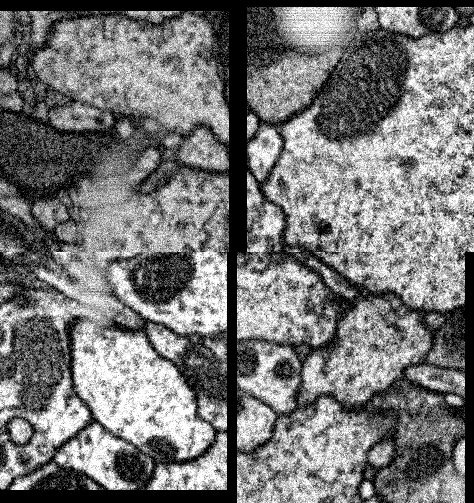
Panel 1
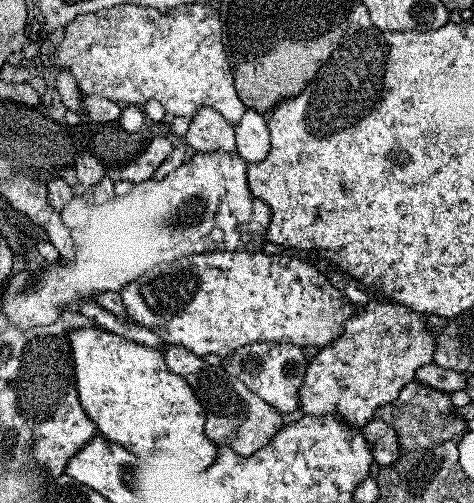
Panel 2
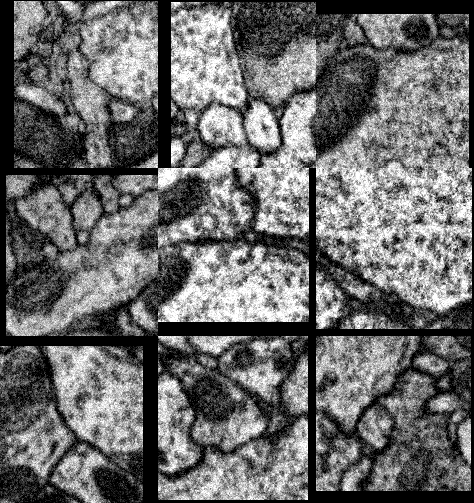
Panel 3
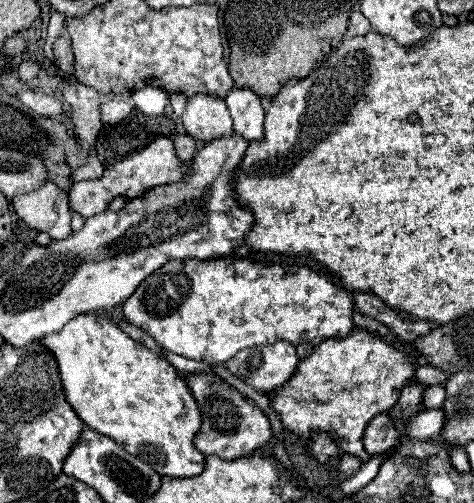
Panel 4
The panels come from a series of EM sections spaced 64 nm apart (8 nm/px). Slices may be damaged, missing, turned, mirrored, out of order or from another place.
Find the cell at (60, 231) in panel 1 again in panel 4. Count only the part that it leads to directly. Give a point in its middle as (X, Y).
(157, 165)

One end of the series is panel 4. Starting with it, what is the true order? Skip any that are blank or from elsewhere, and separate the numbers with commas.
4, 3, 2, 1

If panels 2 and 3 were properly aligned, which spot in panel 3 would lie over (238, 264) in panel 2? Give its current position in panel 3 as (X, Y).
(230, 250)

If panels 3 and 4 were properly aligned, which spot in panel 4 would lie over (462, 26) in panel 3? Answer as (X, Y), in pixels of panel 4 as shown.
(467, 13)

